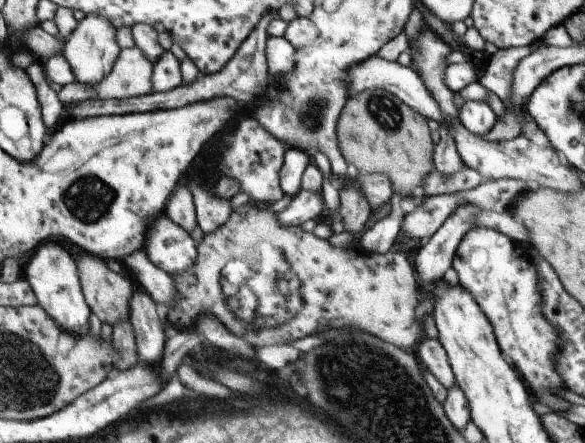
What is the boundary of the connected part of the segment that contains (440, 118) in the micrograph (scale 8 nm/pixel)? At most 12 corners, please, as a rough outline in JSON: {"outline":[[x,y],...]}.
{"outline":[[373,56],[351,68],[351,93],[385,89],[440,124],[441,106],[410,66]]}

